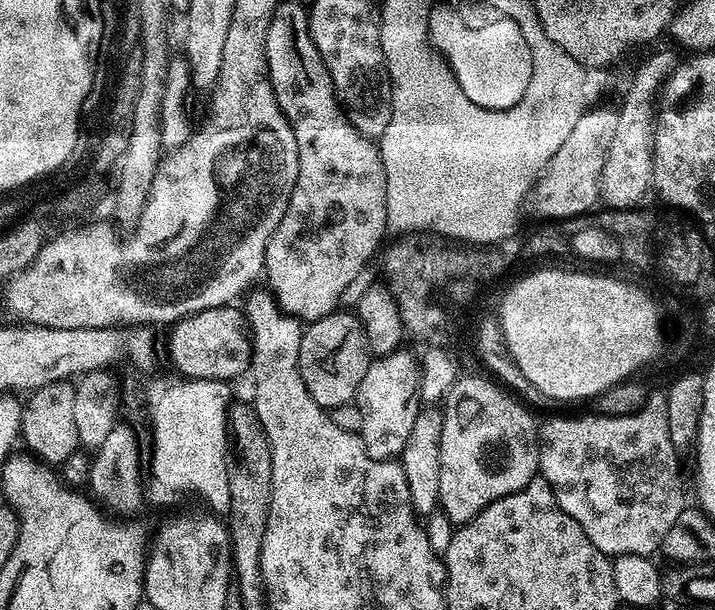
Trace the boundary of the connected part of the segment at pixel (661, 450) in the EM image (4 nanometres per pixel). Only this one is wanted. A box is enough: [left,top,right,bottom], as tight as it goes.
[539,390,686,558]

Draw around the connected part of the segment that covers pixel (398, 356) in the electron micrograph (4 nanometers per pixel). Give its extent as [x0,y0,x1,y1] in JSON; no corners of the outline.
[358,350,422,460]

